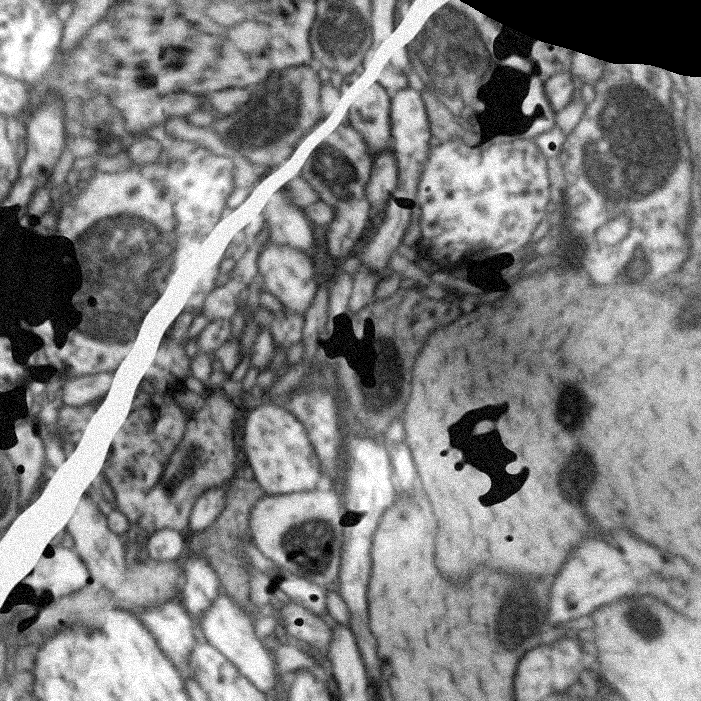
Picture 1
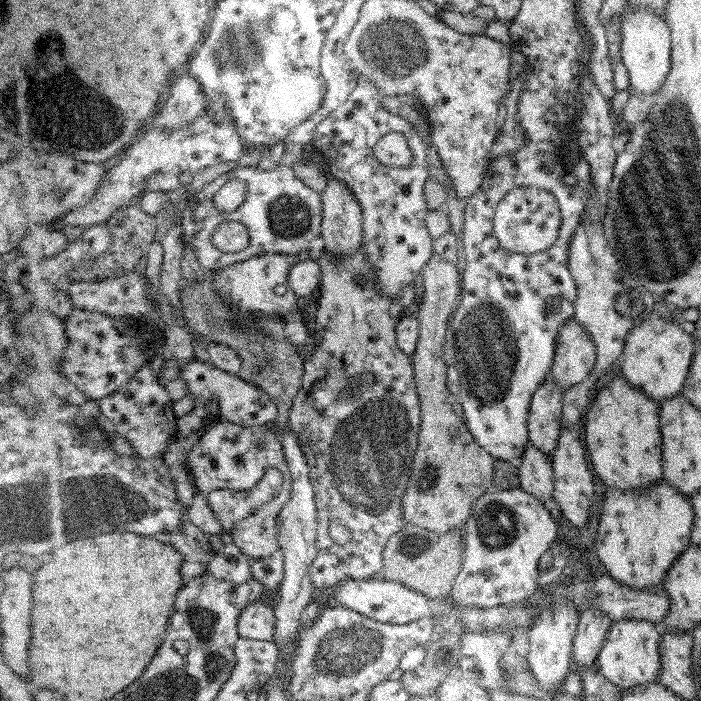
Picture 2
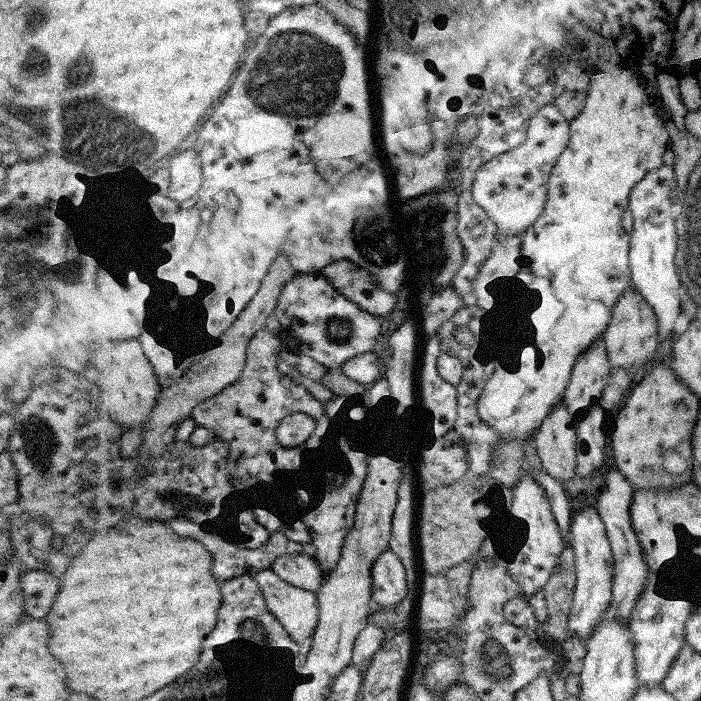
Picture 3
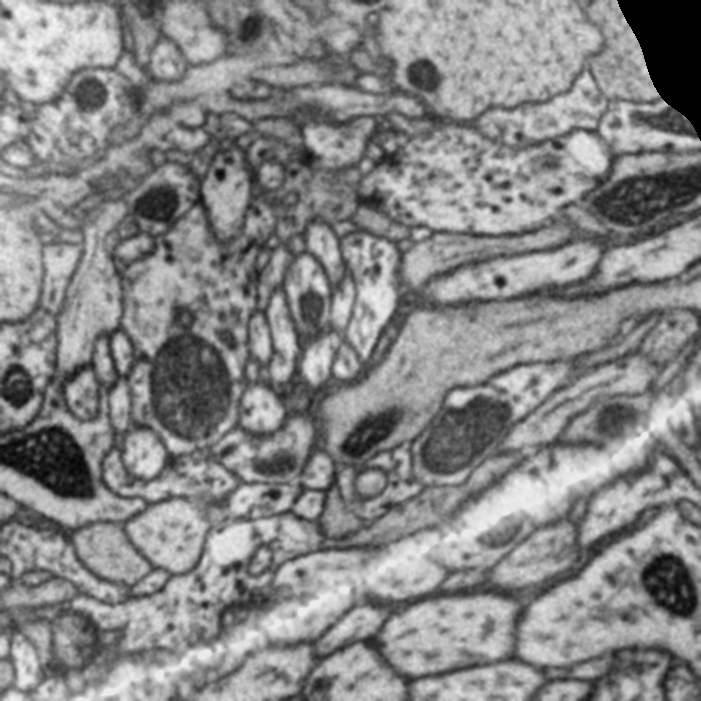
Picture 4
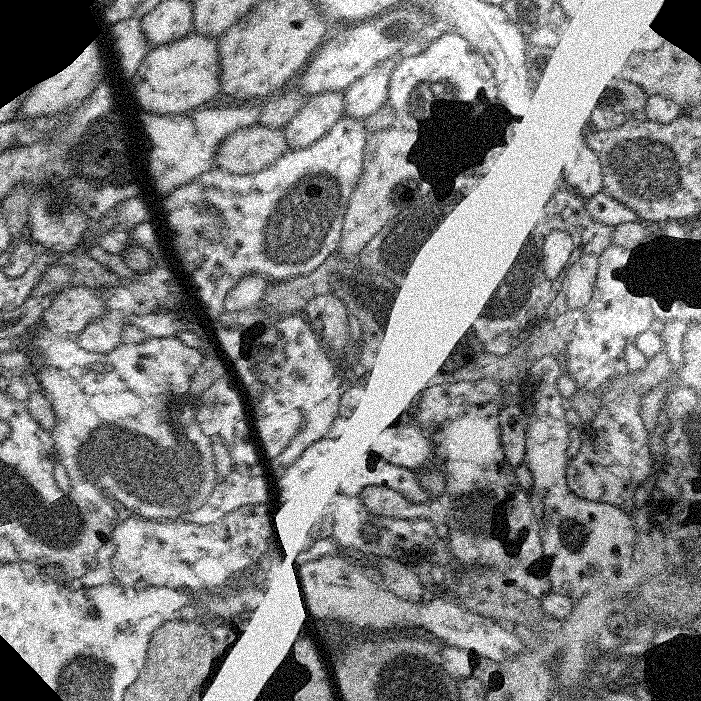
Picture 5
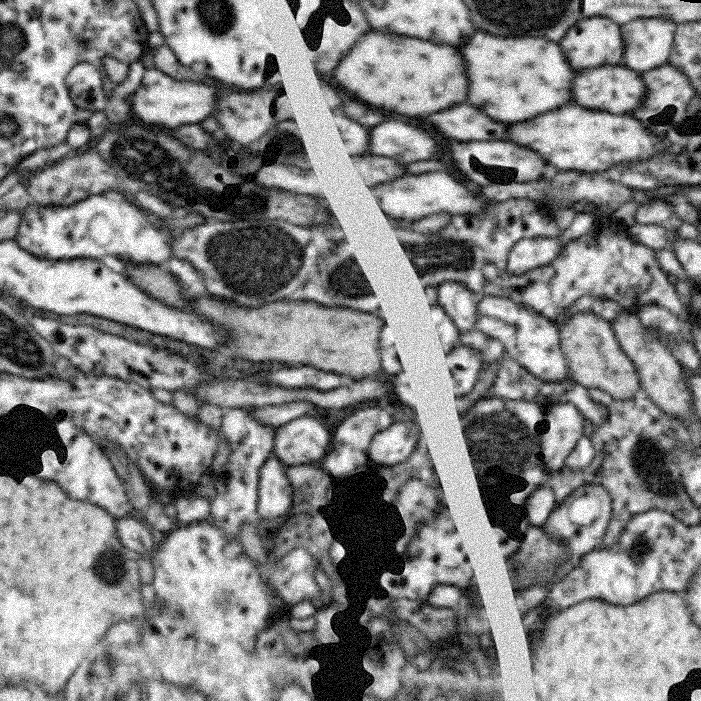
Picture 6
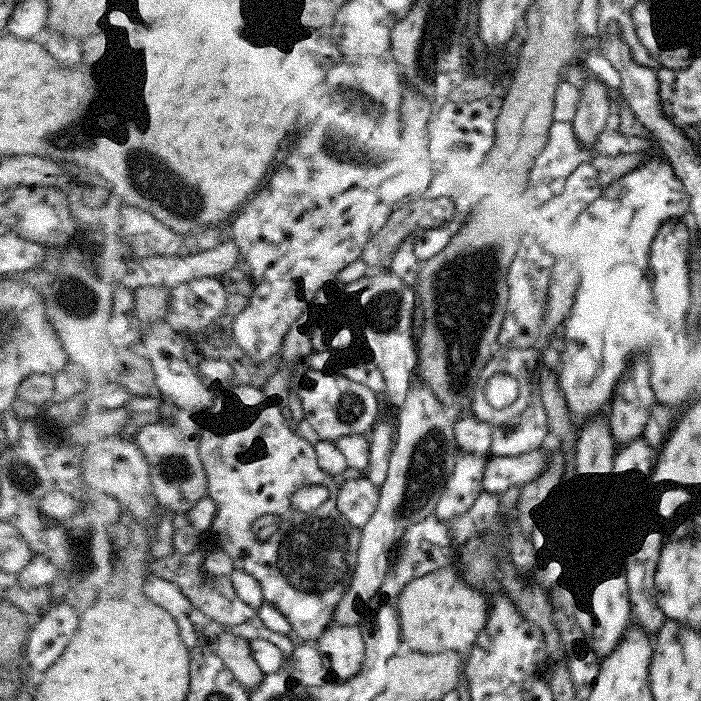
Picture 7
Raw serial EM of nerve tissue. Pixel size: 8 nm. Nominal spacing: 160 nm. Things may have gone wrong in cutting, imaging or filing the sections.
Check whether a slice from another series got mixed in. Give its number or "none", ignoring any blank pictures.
1

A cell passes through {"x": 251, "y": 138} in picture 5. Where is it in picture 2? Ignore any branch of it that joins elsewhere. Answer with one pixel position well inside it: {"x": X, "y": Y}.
{"x": 575, "y": 361}

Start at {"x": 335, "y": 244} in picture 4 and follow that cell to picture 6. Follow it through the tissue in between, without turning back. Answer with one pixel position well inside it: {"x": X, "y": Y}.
{"x": 275, "y": 493}

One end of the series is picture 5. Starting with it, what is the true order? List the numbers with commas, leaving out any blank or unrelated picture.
5, 2, 3, 7, 4, 6

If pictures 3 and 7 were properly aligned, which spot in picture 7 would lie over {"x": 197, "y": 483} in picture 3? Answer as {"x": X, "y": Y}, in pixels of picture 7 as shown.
{"x": 190, "y": 551}

